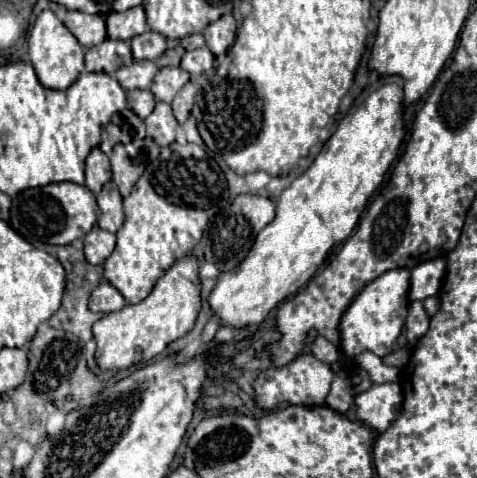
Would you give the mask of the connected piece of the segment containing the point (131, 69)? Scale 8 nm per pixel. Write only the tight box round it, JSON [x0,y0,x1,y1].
[115,61,159,91]

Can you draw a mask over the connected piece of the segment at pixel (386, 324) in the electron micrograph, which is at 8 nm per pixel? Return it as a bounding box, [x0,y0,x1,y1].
[341,269,409,363]

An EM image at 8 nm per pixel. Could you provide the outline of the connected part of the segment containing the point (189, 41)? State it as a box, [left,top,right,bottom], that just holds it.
[181,33,205,51]

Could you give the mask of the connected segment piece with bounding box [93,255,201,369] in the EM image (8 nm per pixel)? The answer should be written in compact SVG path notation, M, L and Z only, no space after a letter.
M189 255L185 259L175 261L163 277L159 277L157 285L153 287L153 291L149 293L147 299L143 299L137 305L125 305L119 311L113 313L105 313L95 325L93 325L93 335L97 341L97 363L101 369L125 369L129 365L135 365L139 361L149 361L151 357L159 355L161 351L165 351L165 347L169 343L173 343L175 339L183 337L185 333L189 333L195 327L195 321L199 317L201 311L201 283L199 283L199 261L197 257Z

